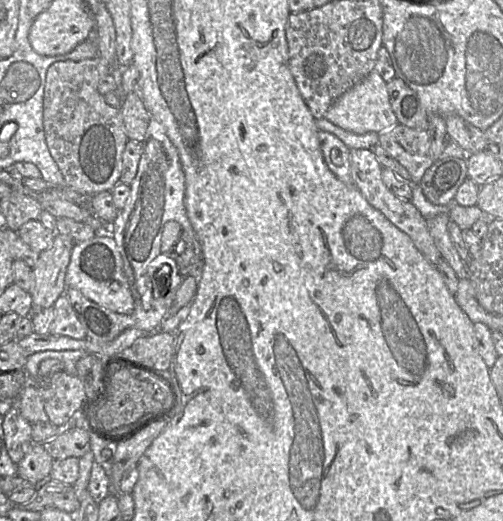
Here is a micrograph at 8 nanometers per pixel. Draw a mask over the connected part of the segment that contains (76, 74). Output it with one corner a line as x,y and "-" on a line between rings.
99,56
82,61
60,61
52,64
46,73
43,97
43,126
49,152
58,165
65,187
93,196
111,192
120,182
122,155
128,142
120,108
108,105
98,91
102,78
112,75
112,67

